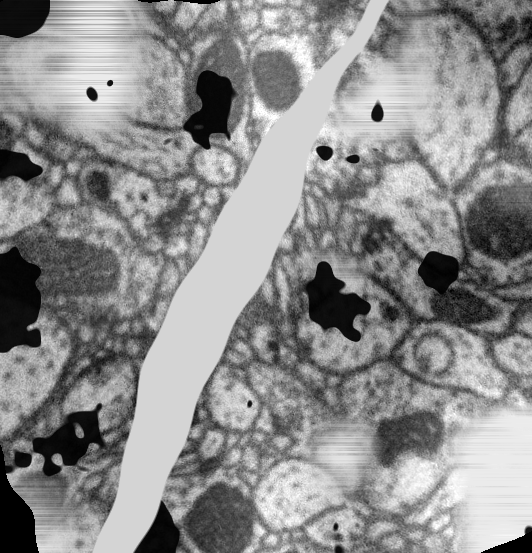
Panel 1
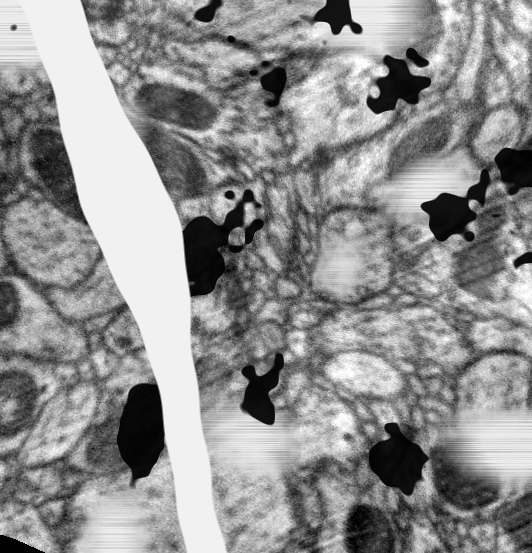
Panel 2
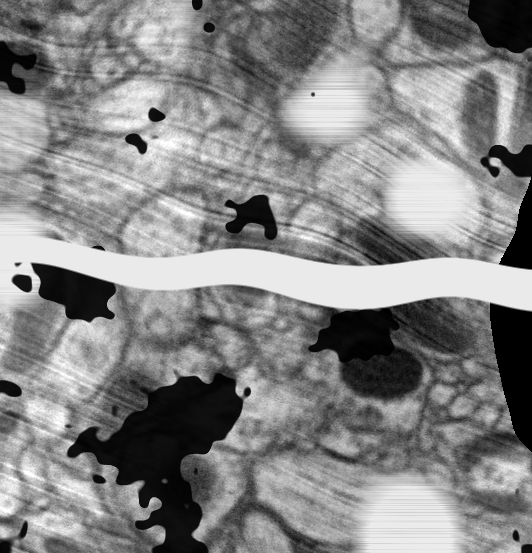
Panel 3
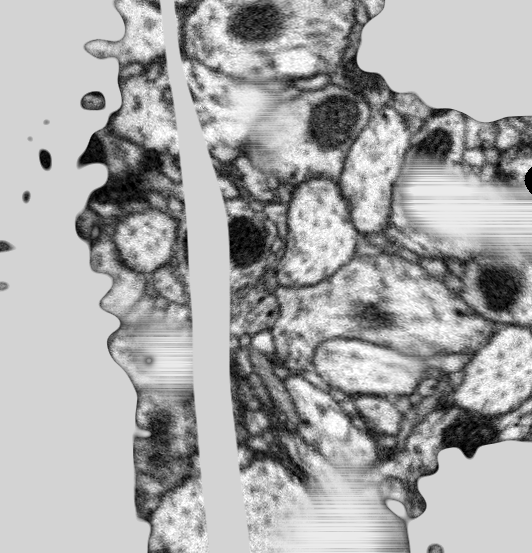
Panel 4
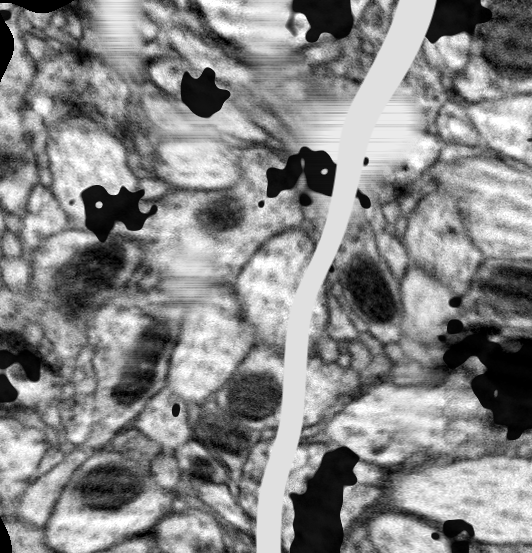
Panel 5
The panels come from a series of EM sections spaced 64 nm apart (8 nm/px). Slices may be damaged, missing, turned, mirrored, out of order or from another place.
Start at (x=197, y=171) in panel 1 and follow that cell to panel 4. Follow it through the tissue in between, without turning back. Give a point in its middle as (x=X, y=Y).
(x=145, y=238)

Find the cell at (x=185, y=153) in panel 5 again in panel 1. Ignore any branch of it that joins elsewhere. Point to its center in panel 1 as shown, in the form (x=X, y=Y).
(x=233, y=405)

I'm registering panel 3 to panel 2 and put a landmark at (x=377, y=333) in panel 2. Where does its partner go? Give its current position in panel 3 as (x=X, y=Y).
(x=128, y=163)

